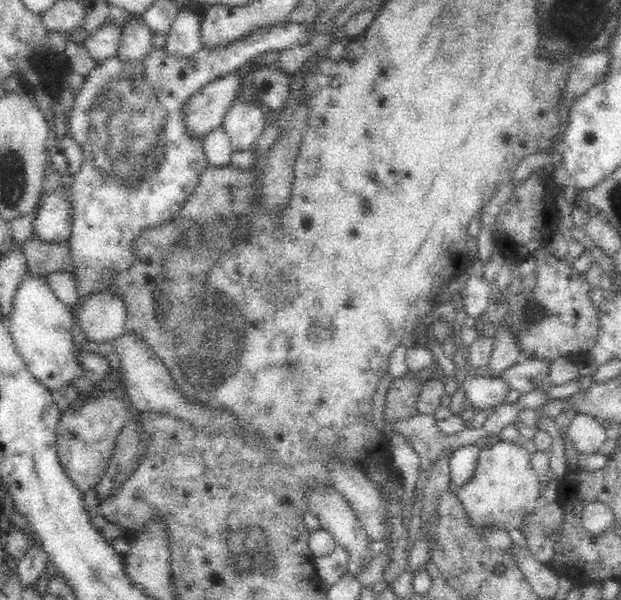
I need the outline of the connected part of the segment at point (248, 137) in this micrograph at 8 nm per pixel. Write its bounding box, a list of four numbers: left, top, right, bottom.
[223,93,267,151]

